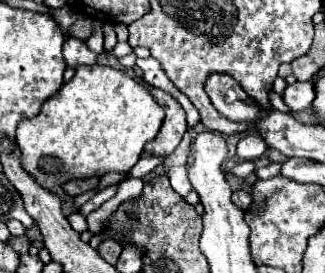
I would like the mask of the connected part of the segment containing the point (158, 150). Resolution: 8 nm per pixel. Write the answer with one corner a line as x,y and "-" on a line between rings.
149,87
149,93
165,109
165,119
161,123
157,137
153,141
149,141
149,145
145,145
145,151
153,153
153,155
169,155
169,153
173,153
173,149
179,145
183,133
187,131
185,111
173,95
169,95
161,89
155,89
155,87

